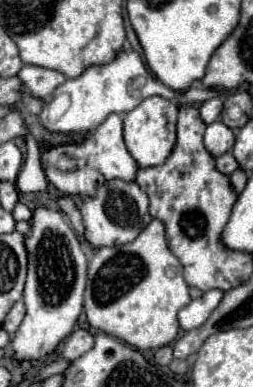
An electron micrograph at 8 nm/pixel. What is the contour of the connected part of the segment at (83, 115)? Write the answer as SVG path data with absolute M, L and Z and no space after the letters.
M121 49L117 51L115 59L103 65L91 65L87 67L79 77L75 79L67 79L63 85L57 87L55 97L67 93L71 99L69 109L59 115L57 119L45 117L47 121L43 121L43 125L49 131L61 131L61 133L91 133L107 115L111 113L129 113L133 107L137 107L141 101L145 101L147 97L159 95L165 99L177 99L181 103L203 103L209 97L215 97L217 93L211 89L205 89L199 81L191 85L191 89L187 91L173 91L169 87L165 87L161 81L157 81L155 77L151 77L151 73L147 71L141 55L133 49Z

